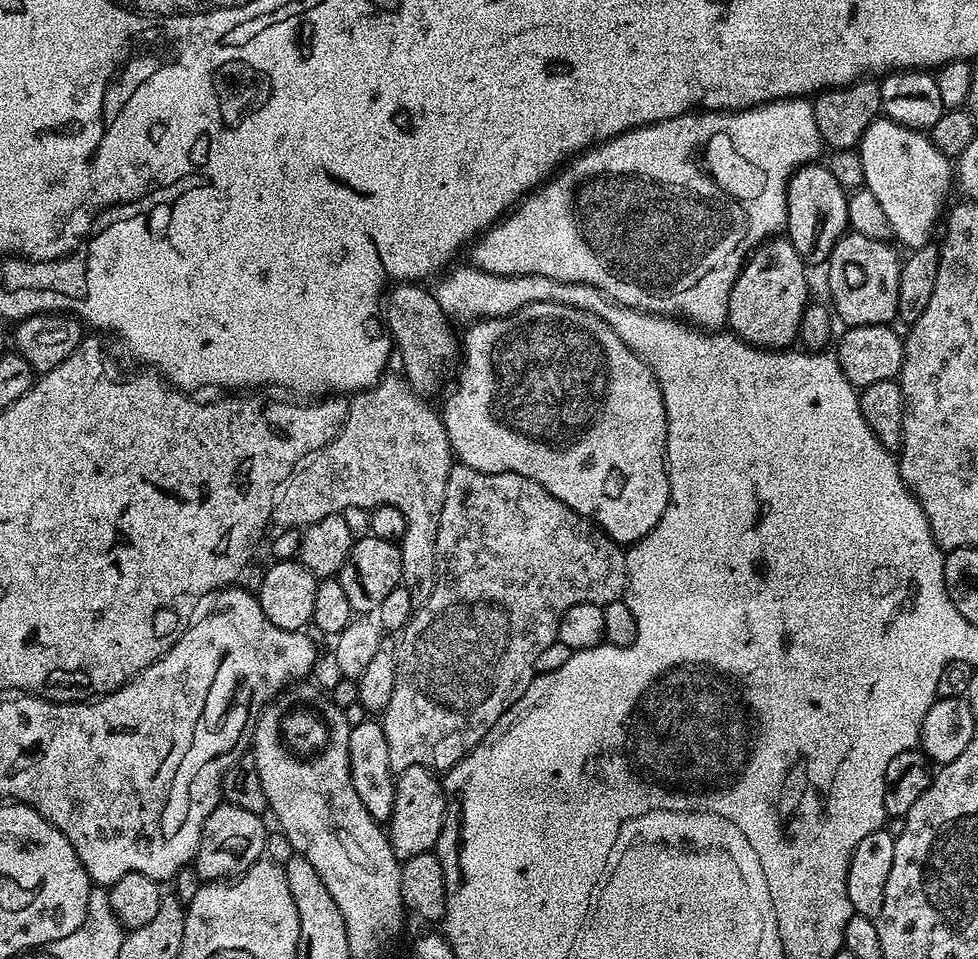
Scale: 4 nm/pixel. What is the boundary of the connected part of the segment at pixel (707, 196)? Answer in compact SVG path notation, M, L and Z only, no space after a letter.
M793 98L791 100L774 100L767 106L757 106L755 108L743 109L742 114L697 114L695 111L684 112L681 116L675 116L669 120L665 120L659 124L644 124L639 130L624 132L621 136L610 140L603 141L599 146L593 146L583 154L577 154L567 161L545 183L543 186L535 189L534 194L529 194L519 201L513 207L510 218L501 219L499 222L487 229L486 234L479 237L478 242L471 245L472 260L471 267L480 268L483 272L490 274L498 274L499 276L529 276L530 274L542 274L546 278L554 278L562 282L570 282L571 284L589 284L604 293L608 299L615 301L616 304L622 306L630 306L638 309L639 312L653 312L656 316L670 316L673 318L683 318L689 325L695 326L701 330L720 330L728 323L728 299L730 298L730 290L734 286L734 282L738 278L740 269L743 268L745 260L752 255L753 251L760 247L769 238L775 237L777 234L785 231L788 223L788 180L796 169L801 168L803 164L809 161L816 162L821 159L820 152L816 147L821 147L820 131L818 130L818 122L814 122L814 110L810 107L809 101L804 98Z

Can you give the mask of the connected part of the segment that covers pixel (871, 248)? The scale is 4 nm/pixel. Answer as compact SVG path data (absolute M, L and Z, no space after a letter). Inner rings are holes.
M849 231L841 236L834 250L828 255L828 292L832 295L831 307L844 326L874 326L875 324L891 325L897 319L898 310L898 278L900 277L901 261L896 260L896 252L888 240L866 238L866 234Z

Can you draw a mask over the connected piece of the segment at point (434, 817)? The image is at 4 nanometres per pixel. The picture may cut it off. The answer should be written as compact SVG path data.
M421 764L402 770L395 781L394 810L386 821L386 831L393 854L403 862L414 858L414 854L426 854L435 849L442 834L444 818L448 815L449 797L444 791L441 777L433 769L424 768Z

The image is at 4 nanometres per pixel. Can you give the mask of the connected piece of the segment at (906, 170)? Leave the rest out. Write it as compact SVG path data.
M877 118L866 130L860 140L858 151L862 158L863 187L878 198L878 206L882 206L886 218L892 227L892 236L905 244L905 249L920 248L933 239L932 227L936 219L945 211L944 199L948 196L948 187L954 184L954 164L938 146L934 146L931 135L925 134L918 128L907 128L894 120Z

